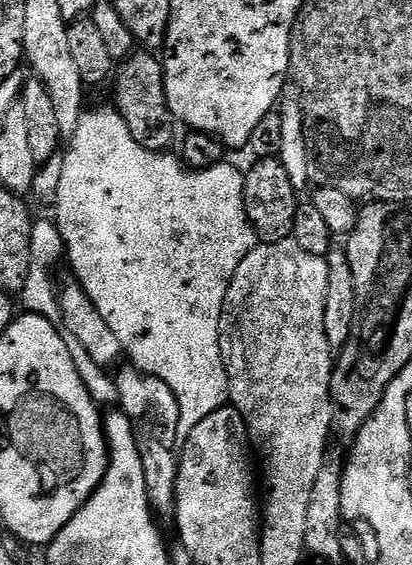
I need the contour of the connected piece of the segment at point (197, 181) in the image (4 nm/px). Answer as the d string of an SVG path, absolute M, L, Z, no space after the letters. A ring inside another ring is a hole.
M108 110L108 112L91 112L84 111L81 122L77 122L77 130L69 137L71 144L62 153L64 165L62 167L61 182L58 183L58 191L56 202L53 205L55 211L55 220L59 223L59 228L51 220L35 220L33 226L33 238L31 239L31 265L29 266L29 278L25 278L25 286L21 293L21 299L28 313L33 316L43 316L47 320L58 321L61 317L61 306L59 305L59 294L57 291L57 280L51 275L55 272L55 263L63 256L63 244L67 247L67 260L71 263L74 279L79 281L79 285L85 290L85 294L89 294L89 302L93 302L93 306L97 306L97 314L101 314L101 318L105 318L109 330L113 330L113 334L117 334L117 342L121 342L126 359L134 367L140 368L142 372L149 376L155 376L161 382L165 382L169 386L169 390L173 390L173 394L179 403L179 427L177 429L180 437L186 438L193 430L193 426L197 426L197 422L201 422L201 418L209 418L209 414L213 414L213 410L224 407L228 403L227 395L227 371L223 365L223 355L221 354L221 346L219 345L219 319L223 313L223 303L225 302L225 294L229 290L229 282L233 278L233 274L237 274L237 266L241 266L241 262L255 247L257 241L255 232L251 228L249 218L245 214L245 206L243 205L243 178L244 173L238 172L230 162L224 162L206 168L200 172L188 170L182 159L178 155L171 156L167 152L150 152L145 150L145 146L141 146L141 142L137 142L133 138L133 134L129 134L129 126L125 126L125 122L120 118L118 112Z

